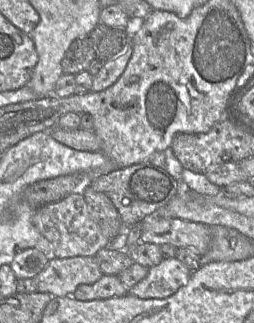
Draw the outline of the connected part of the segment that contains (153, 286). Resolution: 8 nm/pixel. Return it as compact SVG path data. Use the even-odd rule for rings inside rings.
M177 258L163 259L149 268L148 274L128 290L128 294L141 299L163 299L175 294L187 284L192 271Z

